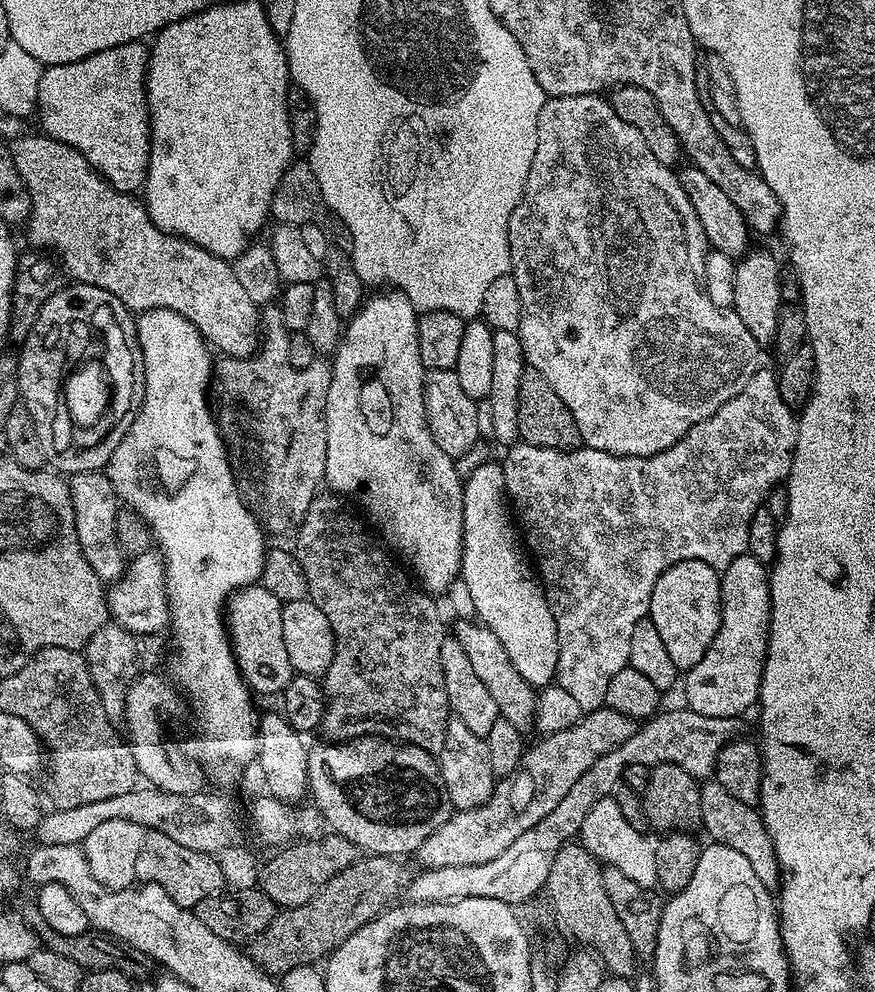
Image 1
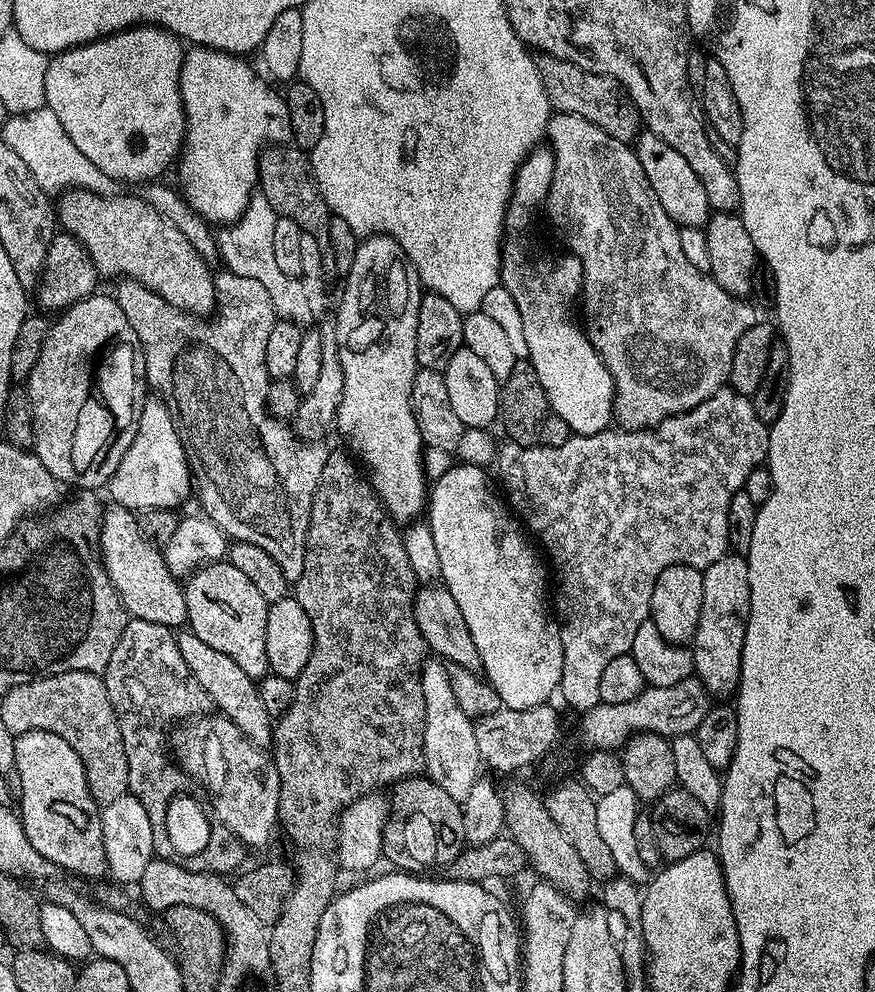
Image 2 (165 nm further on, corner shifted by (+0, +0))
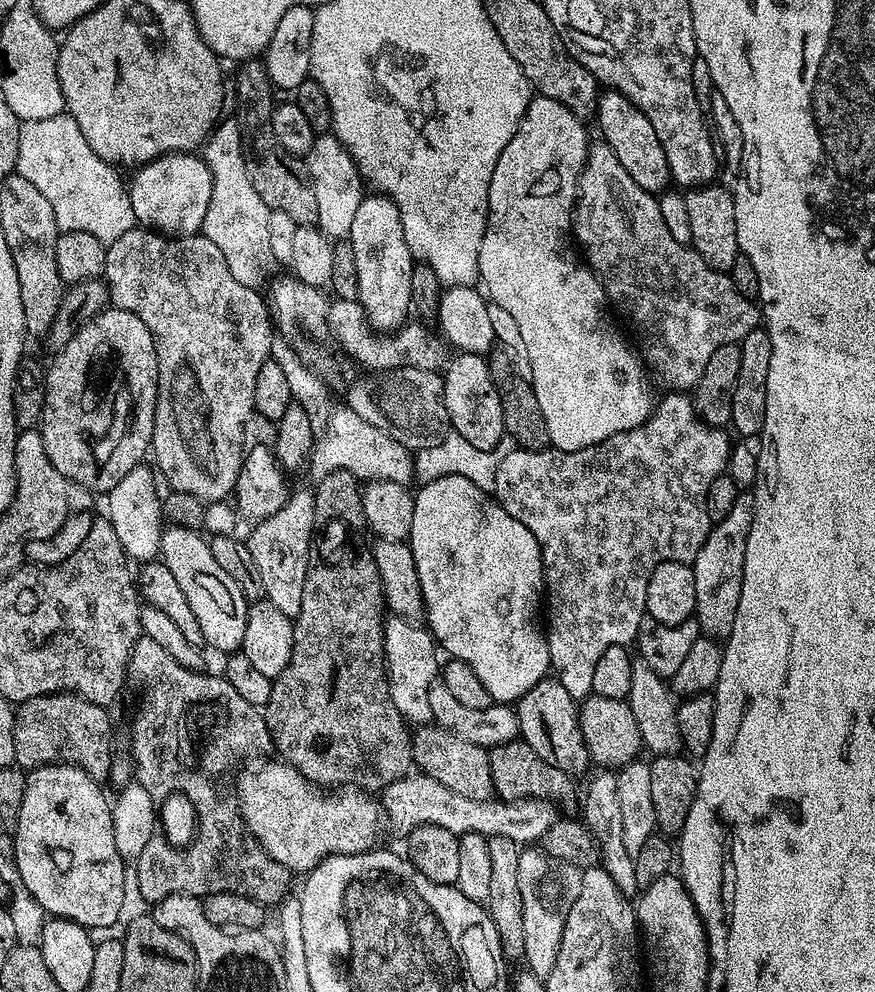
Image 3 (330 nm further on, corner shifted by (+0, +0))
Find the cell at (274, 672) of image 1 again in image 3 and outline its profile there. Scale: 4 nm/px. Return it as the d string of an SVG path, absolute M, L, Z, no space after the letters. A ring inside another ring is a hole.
M168 526L161 531L159 552L159 559L166 570L174 574L174 579L186 597L186 603L190 610L194 610L194 618L198 618L204 644L223 654L241 651L250 601L242 594L238 582L234 582L234 578L230 578L230 574L218 566L214 554L210 554L208 540L199 531Z

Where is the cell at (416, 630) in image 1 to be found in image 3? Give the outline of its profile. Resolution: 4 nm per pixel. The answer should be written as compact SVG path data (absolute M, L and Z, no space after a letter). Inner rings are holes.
M334 470L330 474L319 477L317 484L320 485L314 488L316 517L312 527L308 573L306 574L306 582L302 586L302 610L298 610L292 625L294 650L290 654L290 662L286 666L286 670L282 670L282 674L278 674L275 680L272 681L270 702L263 709L263 713L266 723L268 723L269 732L272 735L275 751L277 753L280 751L279 759L283 763L289 764L291 768L298 769L300 774L307 778L312 785L321 785L328 790L339 789L341 786L351 786L369 794L376 794L390 782L409 775L414 764L409 725L406 723L404 715L394 706L388 689L388 674L384 662L384 621L386 616L384 591L380 585L380 575L378 574L378 568L374 566L369 545L367 543L360 544L360 528L362 530L365 527L361 481L346 470Z

